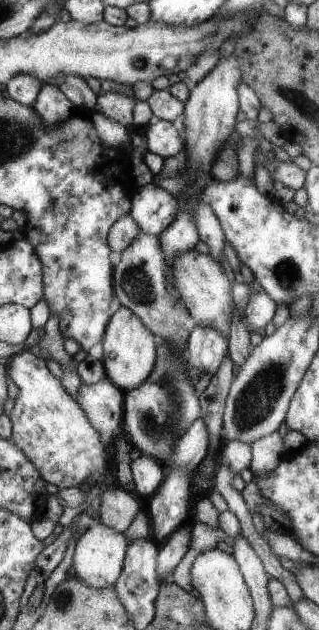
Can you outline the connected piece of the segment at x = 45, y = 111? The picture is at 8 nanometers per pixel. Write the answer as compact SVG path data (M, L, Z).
M43 83L32 109L39 115L43 125L49 128L65 122L75 111L64 95L47 83Z

